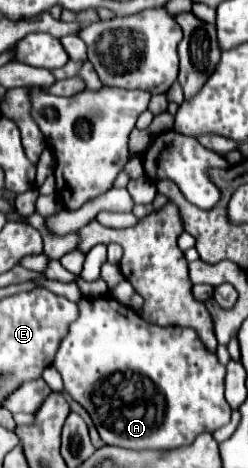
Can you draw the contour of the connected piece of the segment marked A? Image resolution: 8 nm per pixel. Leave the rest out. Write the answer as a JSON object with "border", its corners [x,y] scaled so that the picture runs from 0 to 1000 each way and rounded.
{"border":[[[339,635],[315,647],[315,682],[290,686],[290,694],[274,694],[274,712],[250,720],[242,746],[218,763],[210,784],[234,788],[234,797],[250,801],[258,814],[258,835],[315,857],[355,887],[371,891],[411,942],[427,951],[468,951],[468,955],[500,955],[500,959],[710,959],[710,955],[742,955],[766,951],[798,925],[839,921],[863,925],[879,912],[911,908],[927,900],[927,865],[903,853],[903,801],[911,801],[911,784],[895,784],[879,776],[879,763],[847,750],[831,750],[831,741],[815,737],[815,729],[798,724],[798,716],[774,703],[734,703],[734,699],[645,699],[645,694],[613,694],[589,690],[540,660],[476,647],[460,635],[395,635],[395,639],[363,639]]]}

